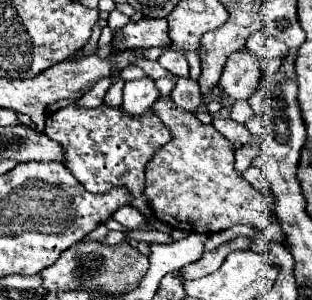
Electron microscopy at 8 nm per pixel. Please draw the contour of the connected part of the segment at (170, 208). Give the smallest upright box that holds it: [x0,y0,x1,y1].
[145,101,285,241]

